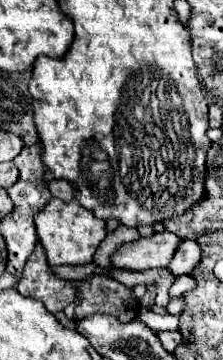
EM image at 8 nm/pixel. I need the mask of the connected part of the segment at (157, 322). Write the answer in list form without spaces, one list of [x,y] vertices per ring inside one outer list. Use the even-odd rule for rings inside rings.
[[[139,307],[136,319],[144,321],[153,331],[175,331],[179,329],[180,315],[160,315]]]

